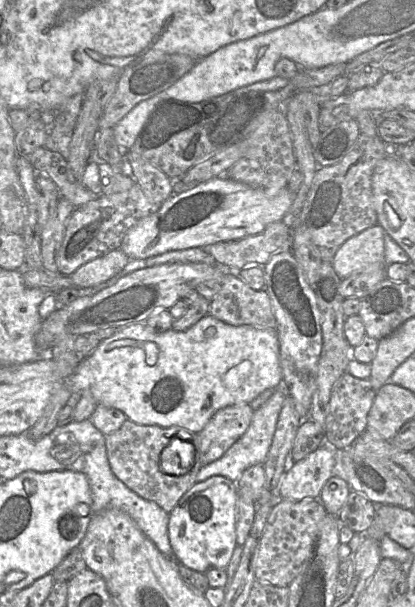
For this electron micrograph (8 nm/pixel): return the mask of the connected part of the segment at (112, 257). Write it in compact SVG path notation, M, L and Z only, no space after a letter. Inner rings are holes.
M121 249L111 251L79 267L71 276L74 287L88 288L117 275L131 259Z

